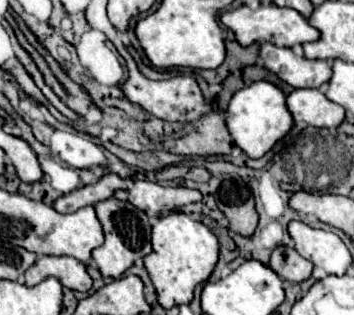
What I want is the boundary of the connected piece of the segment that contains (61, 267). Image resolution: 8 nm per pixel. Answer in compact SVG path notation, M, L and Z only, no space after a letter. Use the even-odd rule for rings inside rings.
M40 256L34 266L26 270L26 286L36 286L46 278L58 278L62 286L78 292L92 288L86 266L70 256Z

